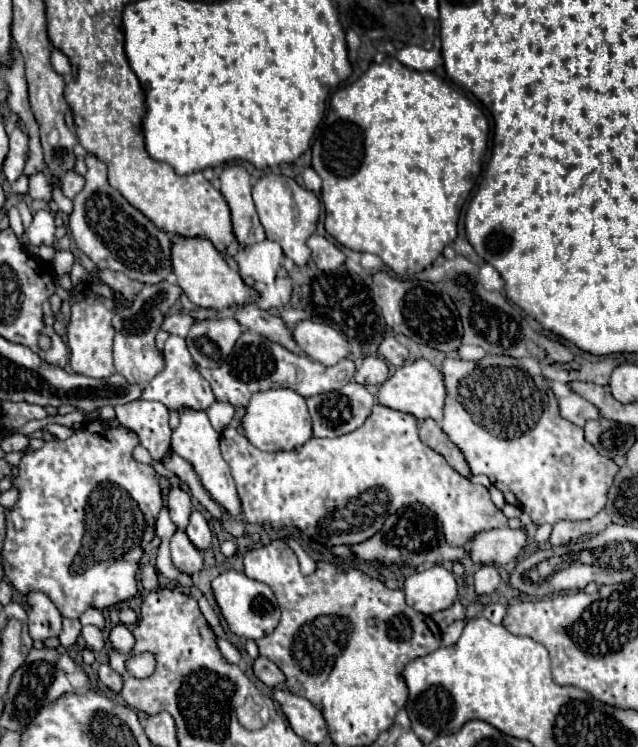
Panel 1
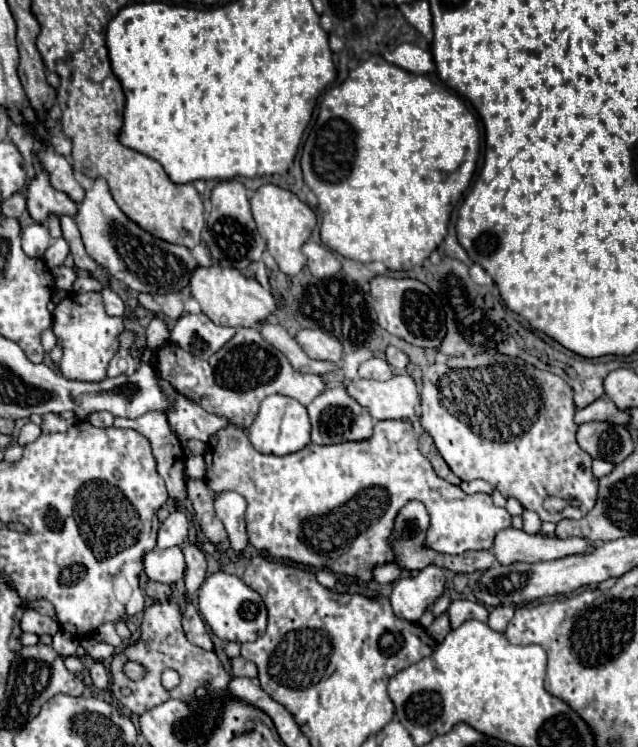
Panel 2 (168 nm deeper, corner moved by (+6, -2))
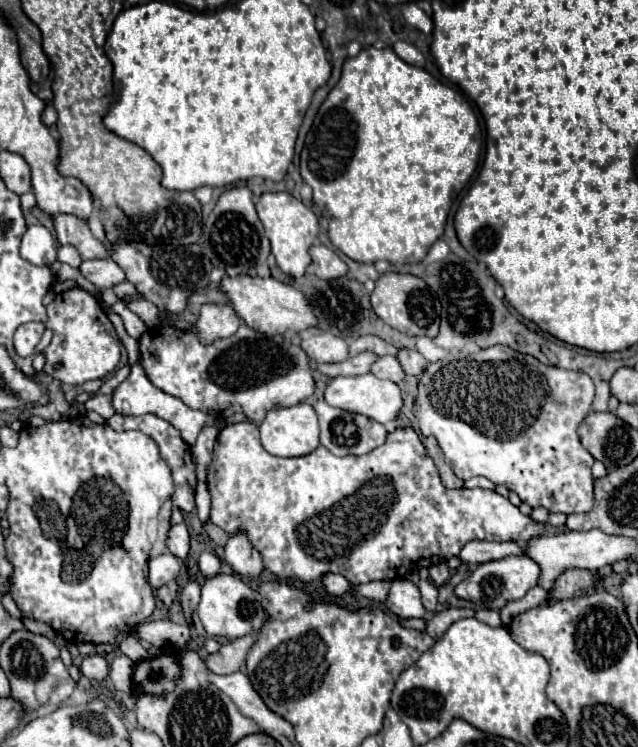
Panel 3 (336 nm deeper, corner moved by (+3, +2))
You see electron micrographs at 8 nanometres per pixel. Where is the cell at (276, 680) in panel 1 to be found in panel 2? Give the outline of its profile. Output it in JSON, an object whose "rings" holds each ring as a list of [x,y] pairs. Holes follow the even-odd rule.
{"rings":[[[233,658],[231,662],[233,674],[235,676],[247,676],[247,678],[257,678],[257,666],[245,658]]]}

